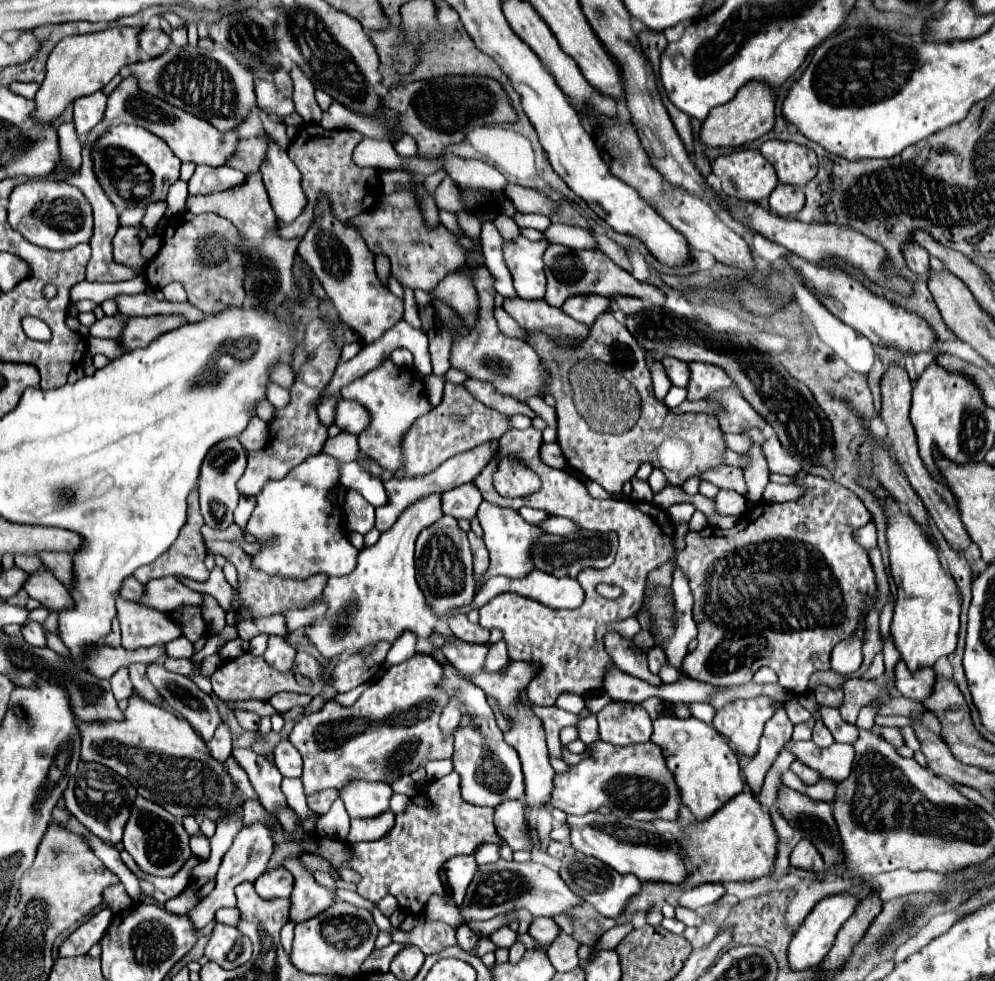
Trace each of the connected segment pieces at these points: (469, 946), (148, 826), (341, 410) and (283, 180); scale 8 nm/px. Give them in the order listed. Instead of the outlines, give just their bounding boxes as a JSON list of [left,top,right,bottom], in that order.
[[456,924,479,955],[122,798,192,878],[334,398,370,434],[260,142,306,224]]

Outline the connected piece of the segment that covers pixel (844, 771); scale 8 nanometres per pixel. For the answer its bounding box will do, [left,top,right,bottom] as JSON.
[784,740,854,784]

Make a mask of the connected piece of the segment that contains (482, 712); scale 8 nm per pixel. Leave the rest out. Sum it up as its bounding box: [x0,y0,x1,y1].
[438,662,524,808]

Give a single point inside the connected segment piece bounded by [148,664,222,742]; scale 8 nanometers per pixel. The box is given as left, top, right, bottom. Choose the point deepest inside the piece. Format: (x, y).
(181, 694)

